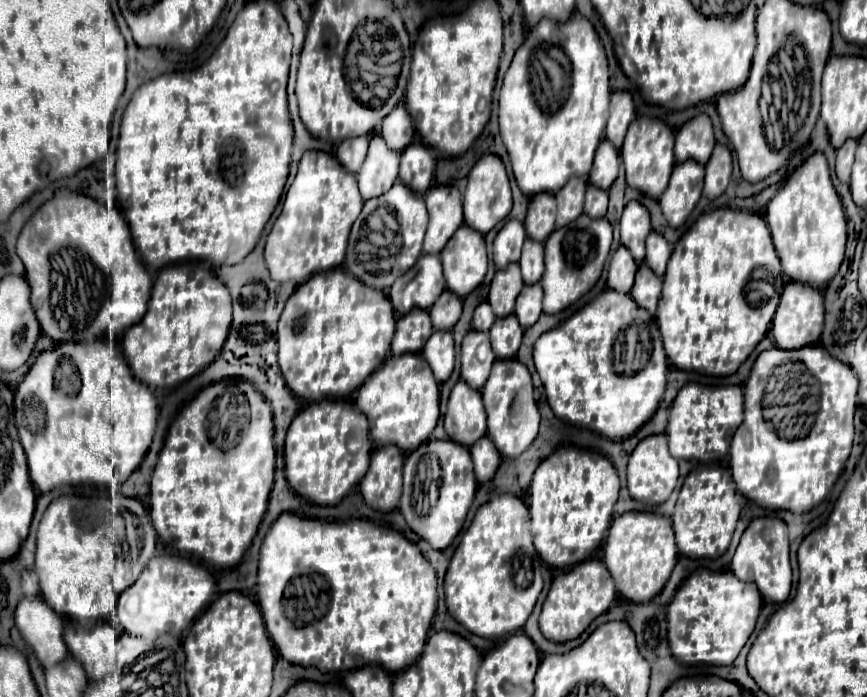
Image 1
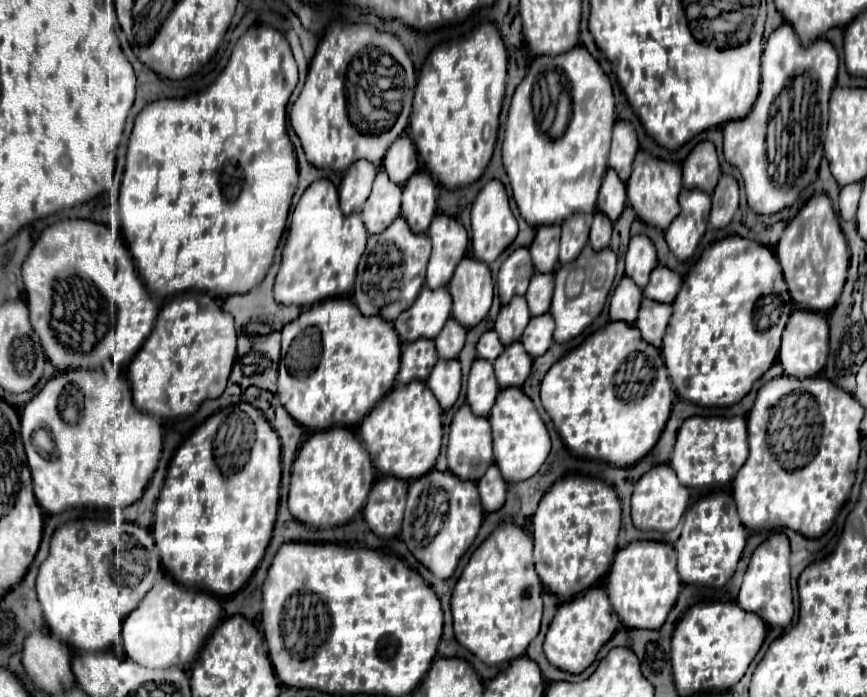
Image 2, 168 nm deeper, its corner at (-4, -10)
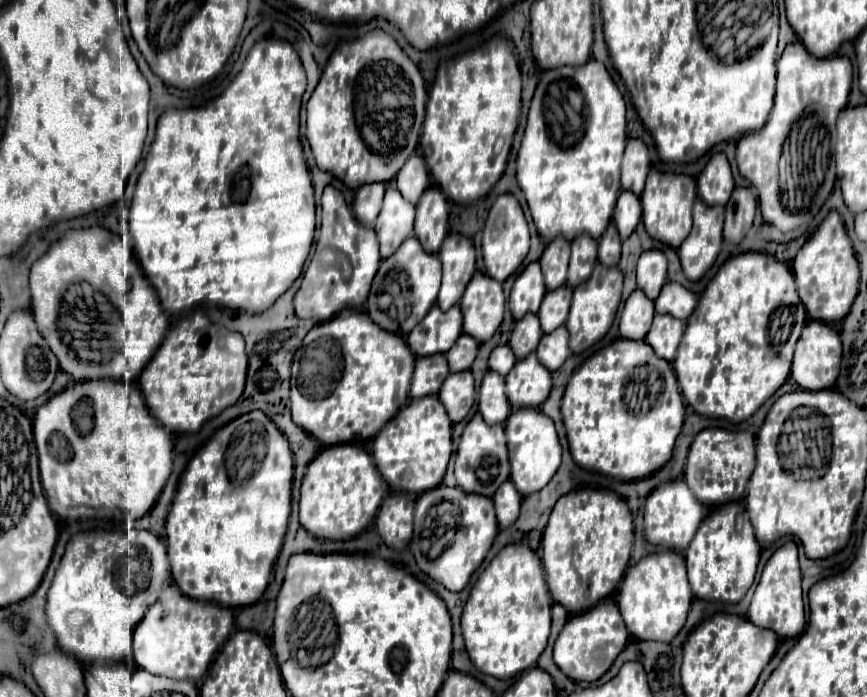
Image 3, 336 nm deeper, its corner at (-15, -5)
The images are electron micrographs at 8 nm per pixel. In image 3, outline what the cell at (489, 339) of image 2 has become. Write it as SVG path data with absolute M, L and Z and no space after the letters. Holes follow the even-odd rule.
M503 345L503 347L495 347L491 357L489 357L489 369L491 371L497 371L499 375L507 375L511 371L511 365L515 365L515 355L511 353L511 347L509 345Z

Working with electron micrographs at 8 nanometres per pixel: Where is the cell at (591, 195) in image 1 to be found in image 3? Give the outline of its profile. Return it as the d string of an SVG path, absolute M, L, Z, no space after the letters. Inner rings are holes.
M611 223L599 241L599 263L615 267L619 263L619 257L621 257L621 237L615 229L615 223Z

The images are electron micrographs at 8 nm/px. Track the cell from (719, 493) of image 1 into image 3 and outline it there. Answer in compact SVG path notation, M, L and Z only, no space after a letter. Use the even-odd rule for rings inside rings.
M727 503L713 509L697 529L685 553L685 561L689 585L697 599L739 603L753 585L759 563L759 543L755 541L745 507L741 503Z

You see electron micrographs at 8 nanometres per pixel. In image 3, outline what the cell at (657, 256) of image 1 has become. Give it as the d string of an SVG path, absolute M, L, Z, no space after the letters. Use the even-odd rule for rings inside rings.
M667 283L663 287L663 293L659 293L655 301L655 311L663 315L671 315L685 323L687 317L691 317L691 313L695 311L695 305L697 305L697 297L691 291L687 291L679 283Z

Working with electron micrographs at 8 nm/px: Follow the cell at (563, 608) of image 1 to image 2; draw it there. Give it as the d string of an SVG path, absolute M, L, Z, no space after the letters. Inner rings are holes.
M592 586L584 590L584 594L576 594L576 598L558 606L558 612L546 632L544 654L556 668L578 674L594 662L600 646L608 642L618 628L620 618L616 618L616 612L608 602L606 590L602 586Z

